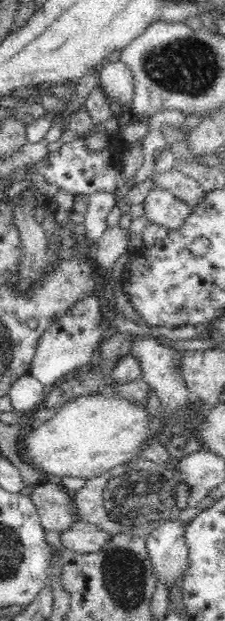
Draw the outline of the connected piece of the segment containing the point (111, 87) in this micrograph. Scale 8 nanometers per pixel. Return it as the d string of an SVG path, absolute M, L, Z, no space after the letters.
M121 59L117 62L107 61L99 68L97 77L101 79L100 88L105 95L115 103L120 103L125 111L130 112L135 92L135 79L129 66Z

